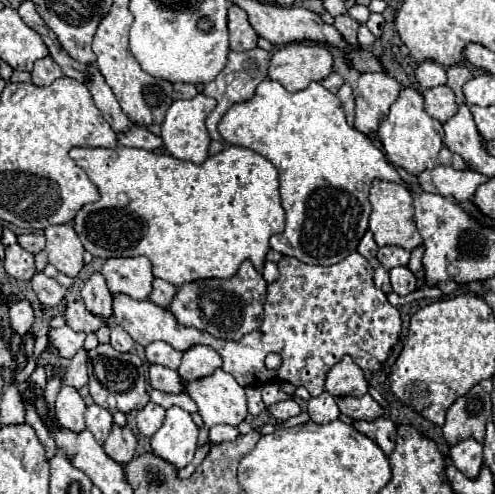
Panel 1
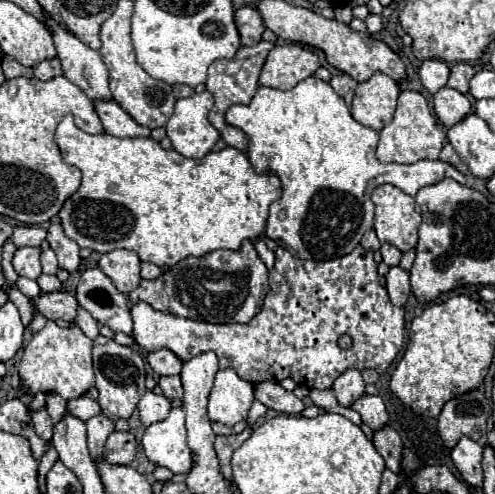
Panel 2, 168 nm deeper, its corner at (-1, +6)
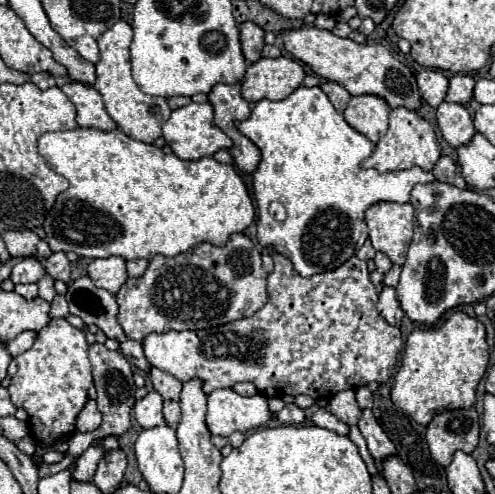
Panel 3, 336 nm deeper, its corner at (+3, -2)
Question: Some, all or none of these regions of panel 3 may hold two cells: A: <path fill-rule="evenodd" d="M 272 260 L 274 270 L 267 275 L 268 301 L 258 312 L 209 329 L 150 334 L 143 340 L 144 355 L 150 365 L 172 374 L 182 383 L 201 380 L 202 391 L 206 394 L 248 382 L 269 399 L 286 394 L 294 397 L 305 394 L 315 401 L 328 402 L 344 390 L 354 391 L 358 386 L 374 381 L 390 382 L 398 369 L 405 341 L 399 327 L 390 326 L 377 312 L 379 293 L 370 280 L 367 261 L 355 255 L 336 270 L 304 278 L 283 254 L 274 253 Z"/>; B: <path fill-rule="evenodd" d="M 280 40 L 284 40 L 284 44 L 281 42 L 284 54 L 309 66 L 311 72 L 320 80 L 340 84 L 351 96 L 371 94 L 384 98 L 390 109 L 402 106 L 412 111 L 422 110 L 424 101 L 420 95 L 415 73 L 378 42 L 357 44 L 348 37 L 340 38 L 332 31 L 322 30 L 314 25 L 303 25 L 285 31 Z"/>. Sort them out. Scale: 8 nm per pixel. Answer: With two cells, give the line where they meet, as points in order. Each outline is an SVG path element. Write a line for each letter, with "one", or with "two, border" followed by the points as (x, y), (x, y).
A: one
B: one

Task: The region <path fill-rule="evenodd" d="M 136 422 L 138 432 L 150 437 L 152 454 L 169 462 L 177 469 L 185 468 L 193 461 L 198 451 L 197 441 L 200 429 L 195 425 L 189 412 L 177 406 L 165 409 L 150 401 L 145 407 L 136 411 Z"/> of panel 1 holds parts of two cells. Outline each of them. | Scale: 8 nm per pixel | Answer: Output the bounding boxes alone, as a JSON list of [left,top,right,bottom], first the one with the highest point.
[[136,401,165,436],[150,406,198,468]]

